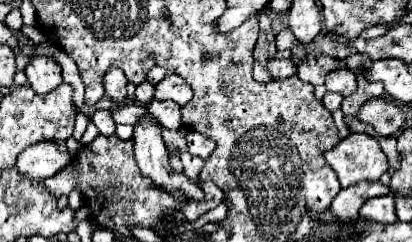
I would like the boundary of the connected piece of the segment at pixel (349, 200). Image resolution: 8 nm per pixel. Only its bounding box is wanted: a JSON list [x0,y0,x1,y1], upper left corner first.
[330,181,390,223]

